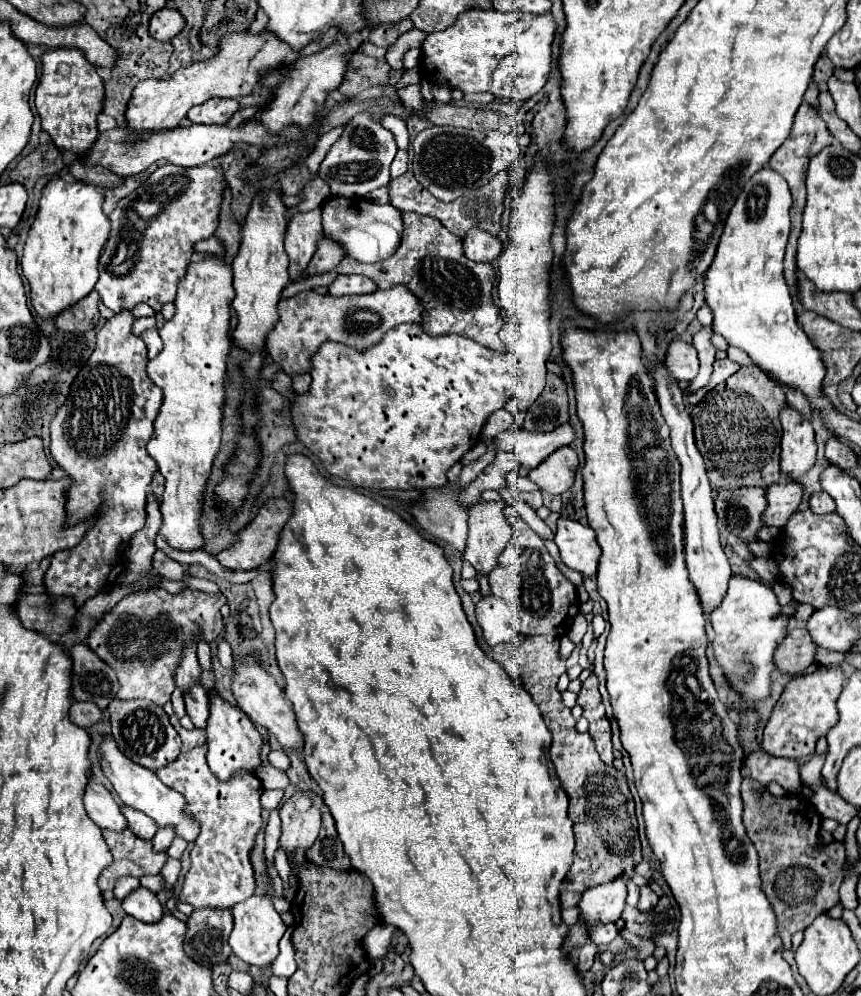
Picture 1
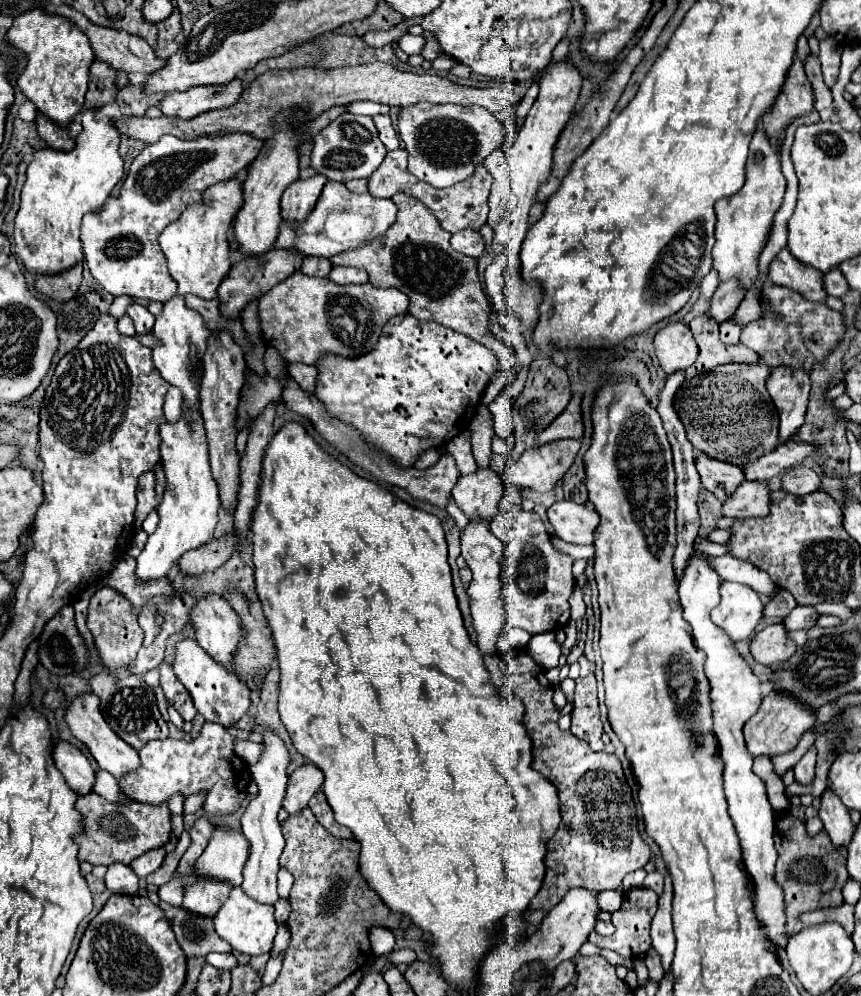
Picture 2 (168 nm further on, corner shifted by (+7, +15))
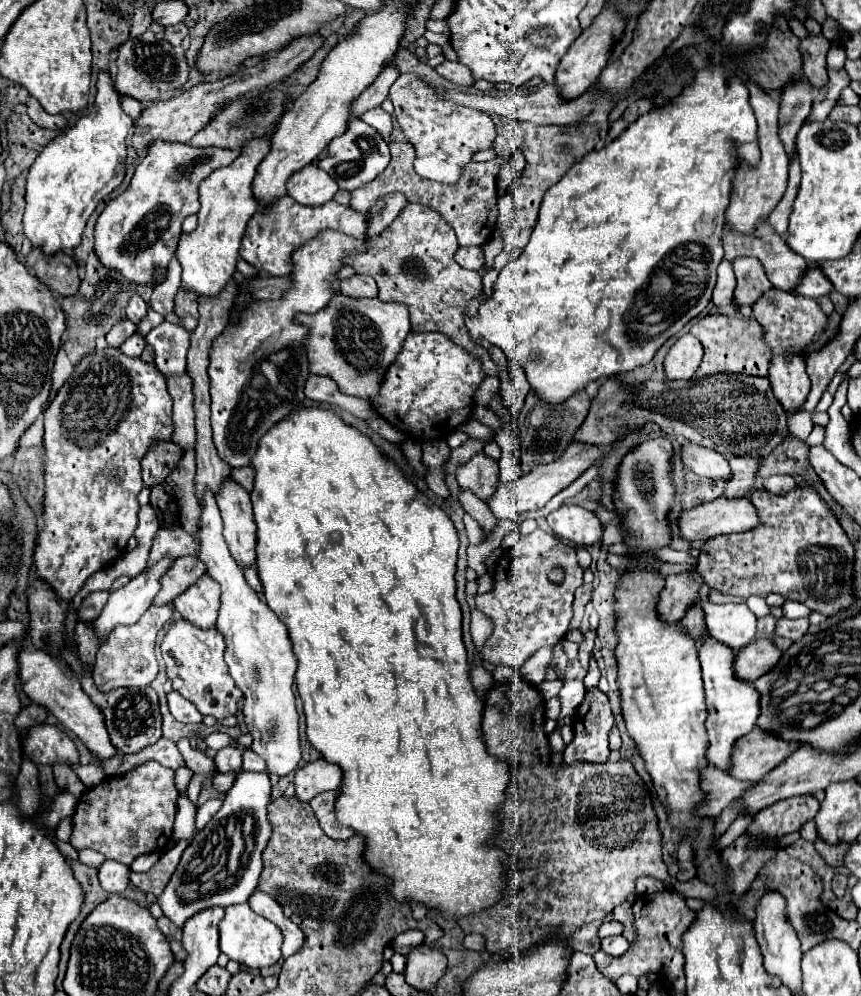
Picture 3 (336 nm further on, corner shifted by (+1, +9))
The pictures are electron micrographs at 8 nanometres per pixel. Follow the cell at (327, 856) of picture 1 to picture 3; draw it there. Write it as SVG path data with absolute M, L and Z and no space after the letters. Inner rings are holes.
M338 790L322 792L314 800L310 800L310 806L314 808L314 814L320 820L322 830L330 838L334 838L334 840L348 840L348 838L354 836L354 830L350 830L346 826L340 826L336 822L336 816L334 816L334 800L336 800L336 796L338 796Z

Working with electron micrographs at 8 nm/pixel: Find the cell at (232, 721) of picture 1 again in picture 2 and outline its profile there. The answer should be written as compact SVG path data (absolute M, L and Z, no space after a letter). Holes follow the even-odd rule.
M184 638L176 642L176 656L172 660L172 670L176 678L184 684L184 688L190 692L196 710L210 722L218 722L222 726L234 724L238 718L242 718L248 712L250 706L250 690L246 684L236 680L232 672L228 672L222 664L218 664L196 640Z

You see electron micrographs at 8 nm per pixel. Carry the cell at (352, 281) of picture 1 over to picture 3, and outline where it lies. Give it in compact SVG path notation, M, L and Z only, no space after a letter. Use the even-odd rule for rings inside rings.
M354 274L346 280L340 280L340 292L354 298L374 298L378 294L378 288L372 276Z

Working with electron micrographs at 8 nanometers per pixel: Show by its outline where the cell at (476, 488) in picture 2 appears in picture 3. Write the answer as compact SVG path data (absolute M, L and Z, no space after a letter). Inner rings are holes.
M482 452L472 456L470 462L466 462L464 466L458 468L456 472L458 484L464 490L470 490L474 496L478 496L480 500L486 502L486 498L490 498L490 494L494 494L494 490L498 488L498 462L492 458L486 458Z

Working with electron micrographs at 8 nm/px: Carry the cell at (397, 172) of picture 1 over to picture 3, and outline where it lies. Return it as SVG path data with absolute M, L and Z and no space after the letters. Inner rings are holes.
M376 106L374 110L368 110L366 114L362 114L360 120L364 120L370 126L374 126L382 134L384 140L390 138L390 134L392 134L392 116L386 114L380 106Z

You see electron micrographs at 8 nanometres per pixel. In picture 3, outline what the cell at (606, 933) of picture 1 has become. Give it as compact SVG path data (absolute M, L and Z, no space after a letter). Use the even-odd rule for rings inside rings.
M618 934L618 936L606 936L606 938L602 938L602 950L606 954L620 956L620 954L624 954L628 950L628 940L622 934Z

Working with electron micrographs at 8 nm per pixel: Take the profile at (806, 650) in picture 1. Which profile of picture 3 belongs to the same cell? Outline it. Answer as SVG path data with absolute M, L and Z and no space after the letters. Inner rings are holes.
M760 638L738 650L734 670L738 678L758 680L762 674L770 672L778 664L778 658L782 658L782 652L774 644L774 640Z

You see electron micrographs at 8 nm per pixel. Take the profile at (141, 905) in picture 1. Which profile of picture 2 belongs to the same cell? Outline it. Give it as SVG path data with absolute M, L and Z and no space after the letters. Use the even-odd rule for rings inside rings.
M120 862L108 866L104 882L106 882L106 888L112 890L114 894L120 892L126 896L134 896L138 892L138 876L132 872L130 866Z

